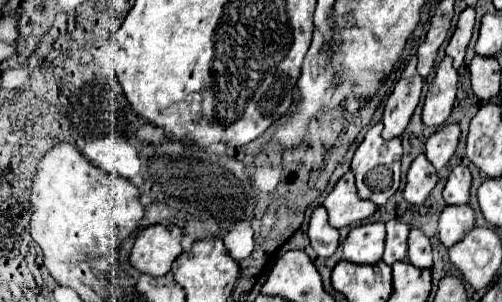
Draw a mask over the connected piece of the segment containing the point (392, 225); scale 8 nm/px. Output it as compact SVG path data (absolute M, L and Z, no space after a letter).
M392 219L386 223L386 251L382 261L392 265L396 261L406 261L406 237L410 227Z

